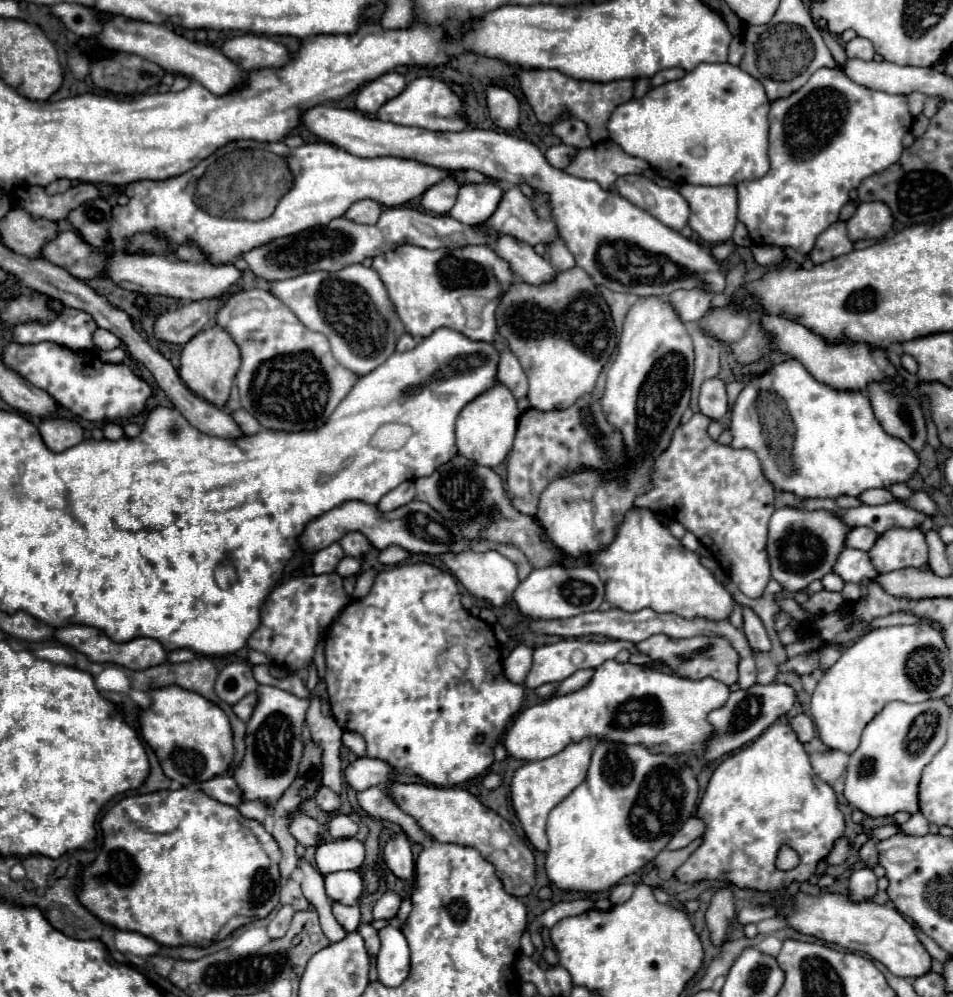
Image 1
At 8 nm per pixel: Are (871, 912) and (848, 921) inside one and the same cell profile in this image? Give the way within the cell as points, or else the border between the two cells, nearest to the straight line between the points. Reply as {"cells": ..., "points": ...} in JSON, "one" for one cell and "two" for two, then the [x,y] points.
{"cells":"one","points":[[857,913]]}

